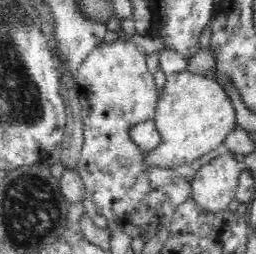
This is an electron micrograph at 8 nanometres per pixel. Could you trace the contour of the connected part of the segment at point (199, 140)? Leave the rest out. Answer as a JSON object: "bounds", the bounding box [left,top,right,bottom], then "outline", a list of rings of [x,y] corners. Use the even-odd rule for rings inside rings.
{"bounds":[145,70,238,168],"outline":[[[189,70],[166,77],[153,120],[157,130],[161,132],[161,143],[149,151],[145,150],[145,168],[190,165],[194,159],[217,149],[225,141],[225,137],[238,126],[235,106],[221,83],[212,76],[197,75]]]}

